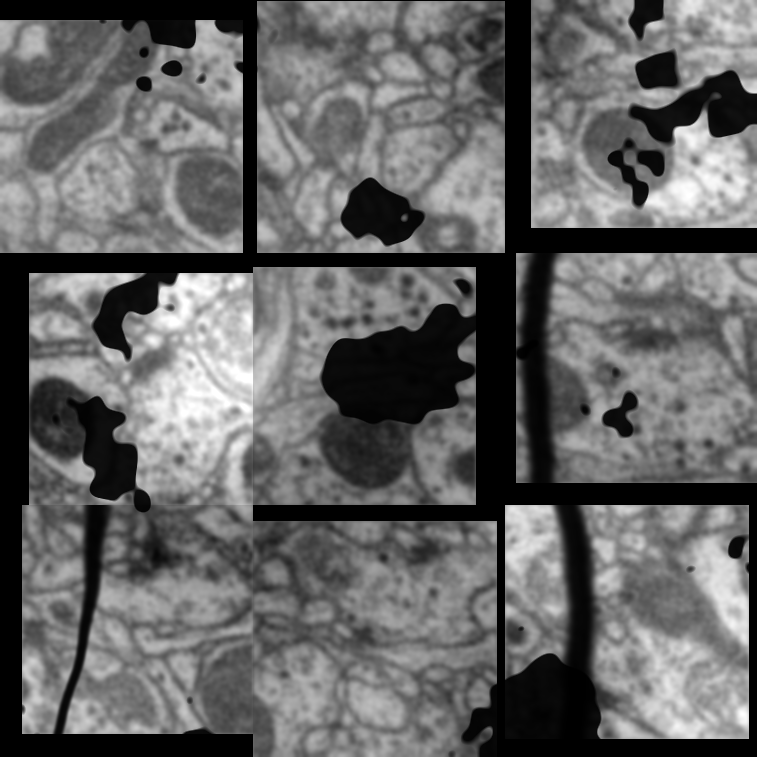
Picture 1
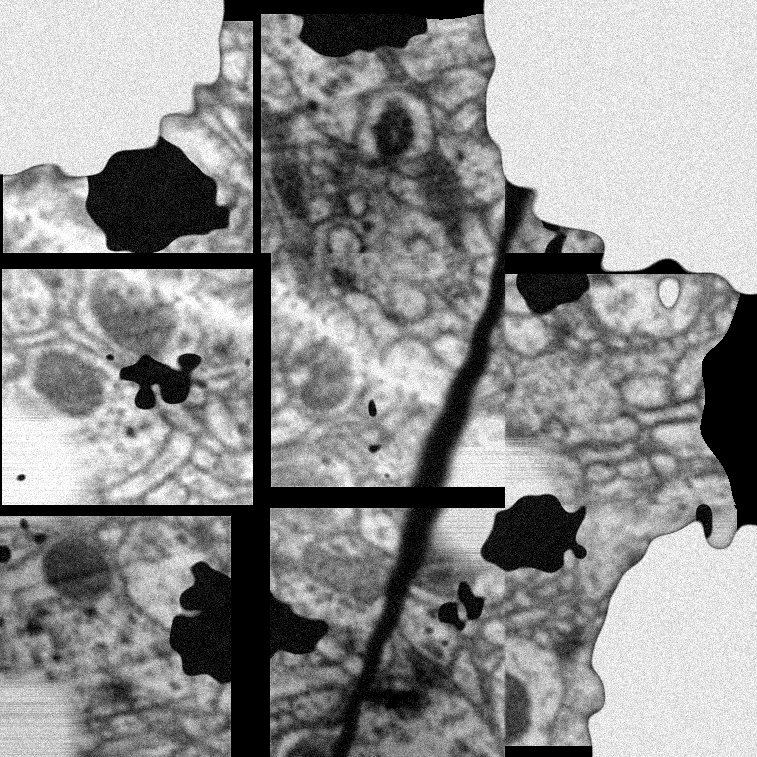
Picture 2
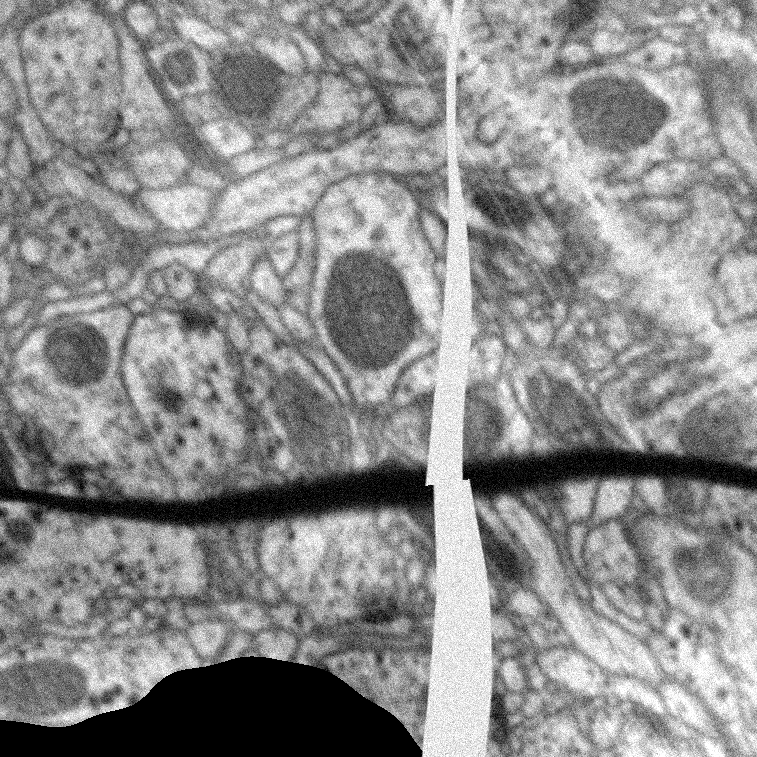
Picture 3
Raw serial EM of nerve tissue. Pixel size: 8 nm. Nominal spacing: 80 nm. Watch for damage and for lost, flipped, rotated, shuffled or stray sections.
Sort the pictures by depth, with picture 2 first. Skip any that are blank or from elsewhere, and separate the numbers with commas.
2, 1, 3

